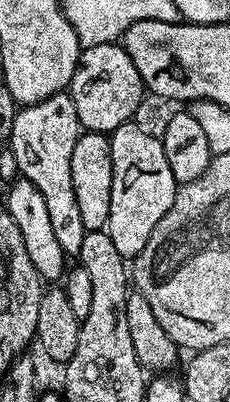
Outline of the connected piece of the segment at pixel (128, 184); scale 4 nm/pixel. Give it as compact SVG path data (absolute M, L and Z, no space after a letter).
M138 122L122 124L114 132L109 133L112 146L112 206L108 210L108 222L104 231L112 238L116 250L127 258L133 258L148 246L148 238L152 238L152 230L160 223L160 218L168 214L168 206L172 206L172 198L179 184L172 178L172 170L168 166L168 158L164 154L164 146L157 135L145 132Z

